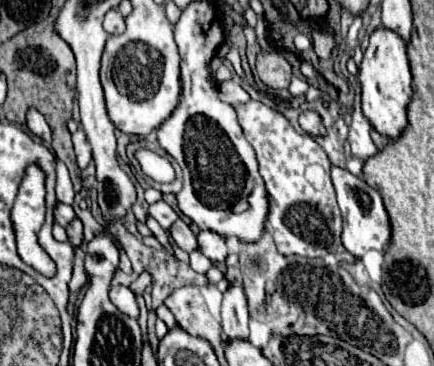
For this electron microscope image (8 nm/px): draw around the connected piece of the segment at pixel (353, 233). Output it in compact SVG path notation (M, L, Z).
M335 167L331 169L331 179L337 191L337 203L341 207L341 215L343 215L343 233L341 233L341 243L343 247L355 257L355 259L363 259L363 255L371 249L375 251L385 251L389 241L391 241L391 223L387 217L387 211L383 207L381 195L369 187L363 179L351 175L347 169Z

